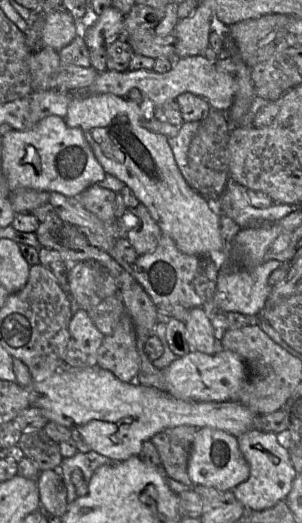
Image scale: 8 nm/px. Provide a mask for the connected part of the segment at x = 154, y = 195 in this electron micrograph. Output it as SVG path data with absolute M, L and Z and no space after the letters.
M72 94L65 123L68 127L83 131L96 159L106 174L121 180L130 188L141 204L149 211L163 234L169 236L177 248L188 255L208 255L218 261L218 253L223 249L221 234L221 212L215 204L196 192L185 180L175 161L168 138L145 126L148 110L134 101L113 94Z

